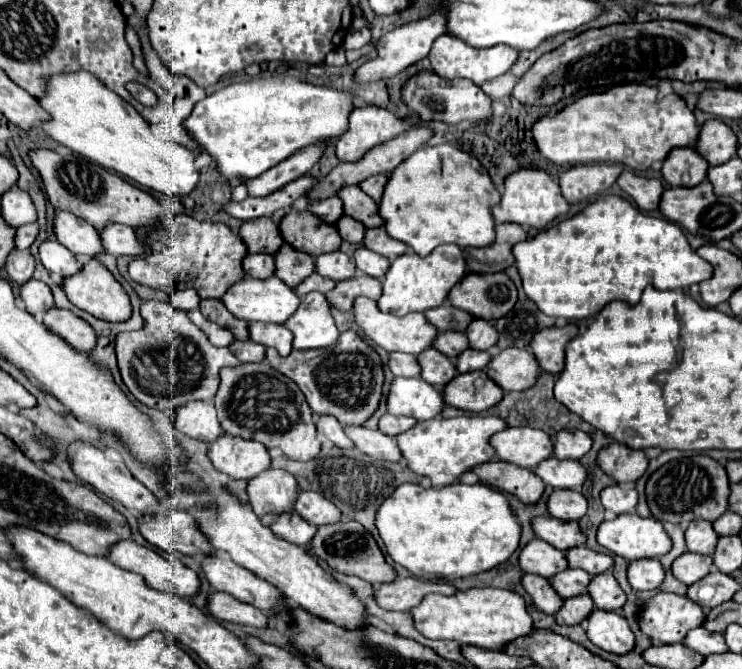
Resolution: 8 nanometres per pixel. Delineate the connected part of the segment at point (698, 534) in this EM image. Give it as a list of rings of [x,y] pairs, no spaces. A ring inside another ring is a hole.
[[[692,521],[686,527],[686,543],[688,551],[700,553],[700,555],[714,555],[716,545],[718,545],[718,533],[714,531],[710,521]]]

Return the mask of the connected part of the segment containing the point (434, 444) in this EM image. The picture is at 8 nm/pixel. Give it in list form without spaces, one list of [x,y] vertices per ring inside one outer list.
[[[462,415],[454,419],[438,417],[436,421],[416,423],[408,433],[402,433],[400,437],[396,437],[396,441],[402,449],[404,461],[414,473],[430,477],[434,487],[446,487],[456,483],[462,473],[474,469],[476,465],[496,459],[496,451],[490,445],[490,437],[504,429],[508,429],[508,423],[494,415],[488,415],[488,417]]]

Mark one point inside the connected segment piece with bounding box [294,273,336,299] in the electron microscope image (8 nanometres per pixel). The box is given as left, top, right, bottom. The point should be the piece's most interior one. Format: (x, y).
(318, 283)

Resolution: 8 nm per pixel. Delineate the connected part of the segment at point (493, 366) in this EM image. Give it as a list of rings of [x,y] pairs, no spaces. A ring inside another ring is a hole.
[[[512,347],[492,357],[492,361],[486,367],[486,373],[504,391],[526,391],[536,385],[536,379],[540,375],[540,365],[532,355],[532,351]]]

